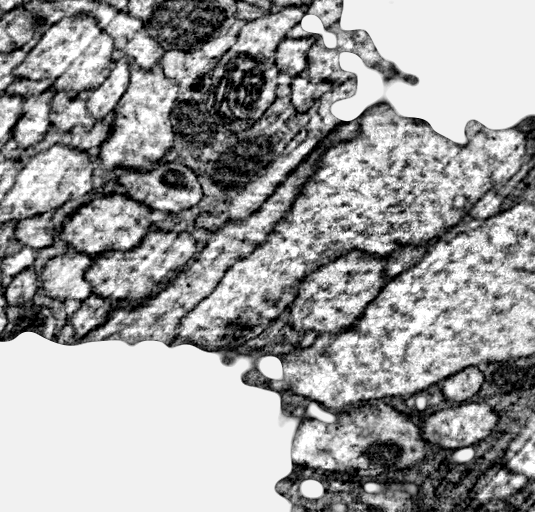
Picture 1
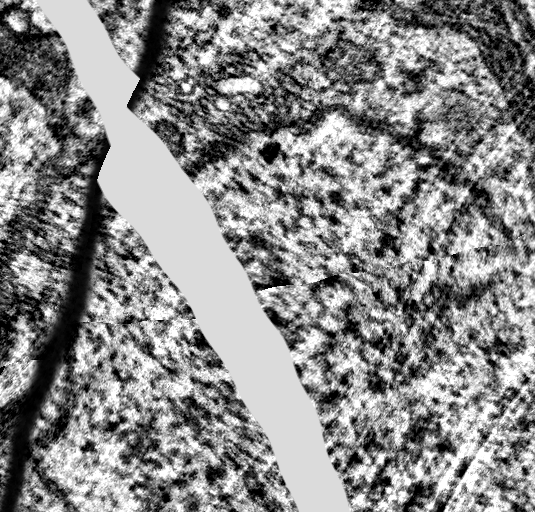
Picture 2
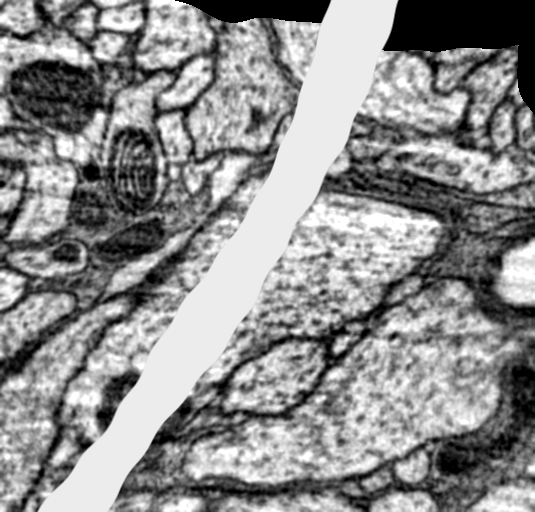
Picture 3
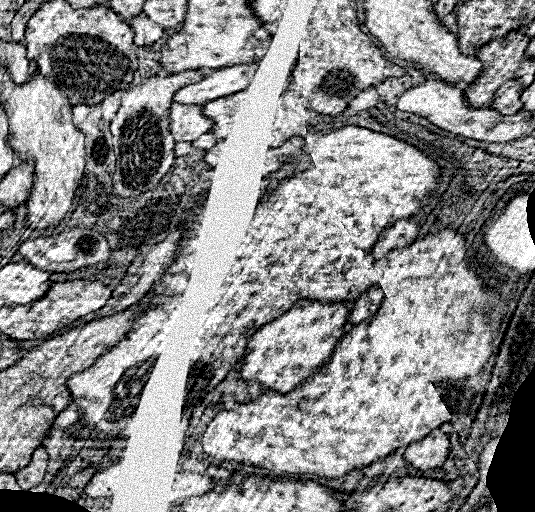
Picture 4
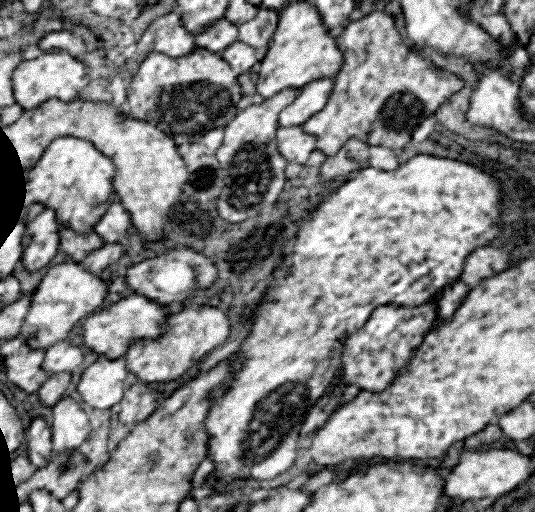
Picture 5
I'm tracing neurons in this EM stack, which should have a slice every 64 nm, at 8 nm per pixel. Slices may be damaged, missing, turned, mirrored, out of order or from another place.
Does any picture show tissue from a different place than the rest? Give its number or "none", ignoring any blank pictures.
2

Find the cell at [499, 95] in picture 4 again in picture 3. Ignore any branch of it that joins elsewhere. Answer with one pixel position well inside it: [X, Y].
[501, 124]

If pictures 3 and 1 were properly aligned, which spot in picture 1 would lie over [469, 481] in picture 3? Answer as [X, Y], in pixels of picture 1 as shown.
[521, 397]

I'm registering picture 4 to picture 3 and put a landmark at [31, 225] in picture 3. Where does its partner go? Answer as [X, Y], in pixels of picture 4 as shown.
[45, 213]

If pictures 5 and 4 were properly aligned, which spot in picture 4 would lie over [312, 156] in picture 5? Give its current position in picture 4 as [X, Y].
[202, 139]

